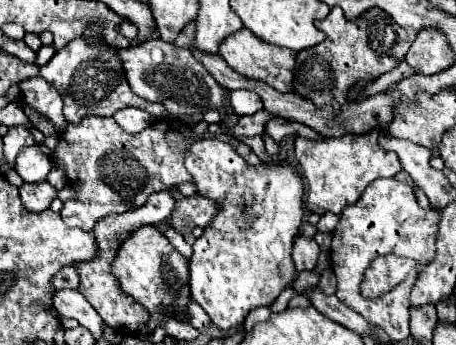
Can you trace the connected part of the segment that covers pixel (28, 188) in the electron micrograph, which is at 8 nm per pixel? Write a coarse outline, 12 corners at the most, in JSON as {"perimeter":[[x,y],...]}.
{"perimeter":[[48,182],[22,184],[20,198],[30,212],[50,208],[56,188]]}

